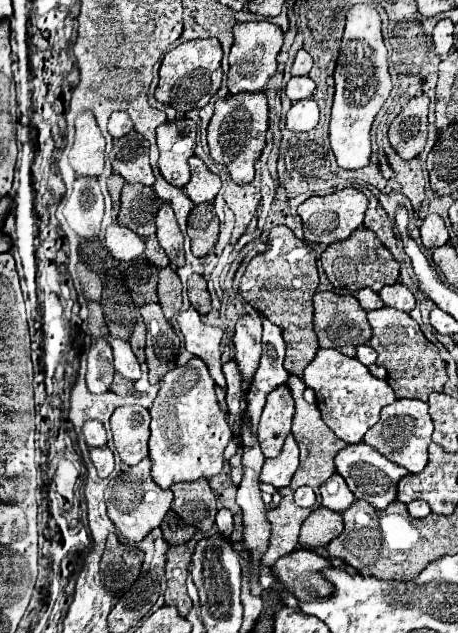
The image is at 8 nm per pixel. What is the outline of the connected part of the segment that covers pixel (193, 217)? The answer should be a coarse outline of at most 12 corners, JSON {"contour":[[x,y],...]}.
{"contour":[[211,202],[191,210],[187,234],[191,252],[203,258],[219,236]]}

